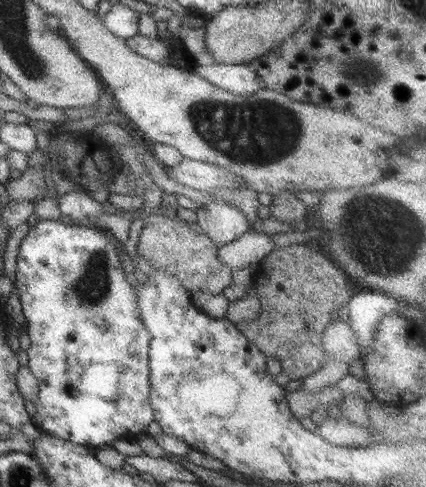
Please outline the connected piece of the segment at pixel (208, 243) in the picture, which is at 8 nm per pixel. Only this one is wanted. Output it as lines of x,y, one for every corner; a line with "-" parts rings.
160,211
148,213
146,230
142,229
137,253
153,268
167,270
185,290
220,295
233,284
233,270
217,259
218,245
200,231
197,223

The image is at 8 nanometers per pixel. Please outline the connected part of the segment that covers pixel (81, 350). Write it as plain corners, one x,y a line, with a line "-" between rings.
44,219
36,225
30,226
28,234
21,240
20,254
18,254
17,259
18,270
15,276
15,287
18,289
20,295
19,299
22,305
22,312
24,318
26,318
26,324
28,324
27,333
31,338
31,345
27,350
29,356
28,370
30,370
39,382
39,395
34,402
39,420
32,420
32,423
48,435
92,448
101,444
112,446
114,442
118,439
125,438
128,434
138,435
139,433
145,433
148,424
154,420
149,381
149,346
151,334
140,318
137,290
128,282
126,272
122,268
120,249
123,247
124,244
118,242
118,240
115,243
108,241
106,230
98,229
97,227
87,227
86,225
66,225
60,221

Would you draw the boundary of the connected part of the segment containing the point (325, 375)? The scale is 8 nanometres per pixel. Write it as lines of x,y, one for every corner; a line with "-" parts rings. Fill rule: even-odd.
342,319
333,320
323,334
323,348
327,352
325,363
310,376
304,377
302,391
313,393
338,383
348,374
350,360
360,358
358,335

